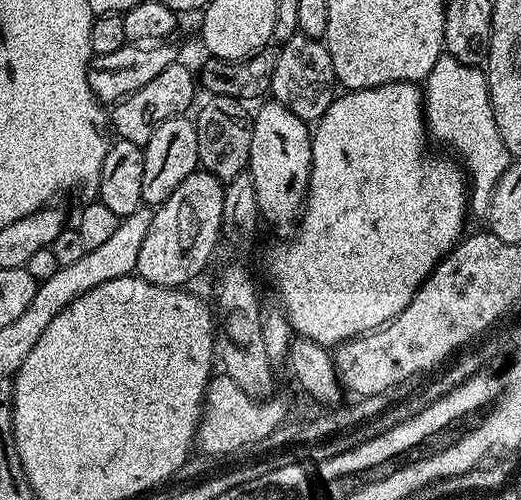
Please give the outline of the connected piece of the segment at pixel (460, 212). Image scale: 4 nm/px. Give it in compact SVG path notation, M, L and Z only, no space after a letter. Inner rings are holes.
M412 81L384 83L371 89L343 92L335 96L328 111L324 111L322 118L313 126L312 171L306 203L302 206L300 220L296 225L298 234L294 241L286 241L283 245L276 246L266 257L266 273L278 288L276 297L282 302L291 330L297 336L317 341L319 345L334 347L351 337L381 329L397 313L404 311L404 307L408 307L408 303L414 298L418 288L426 282L434 266L458 244L464 233L462 228L466 225L466 217L468 218L468 181L463 170L453 160L437 161L436 158L429 157L426 154L426 141L428 142L428 130L424 120L424 93Z

